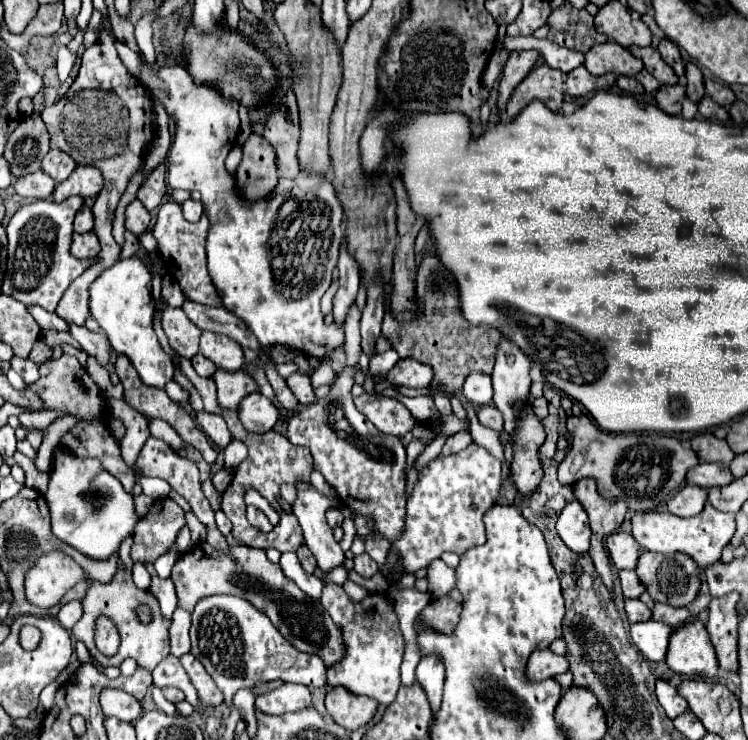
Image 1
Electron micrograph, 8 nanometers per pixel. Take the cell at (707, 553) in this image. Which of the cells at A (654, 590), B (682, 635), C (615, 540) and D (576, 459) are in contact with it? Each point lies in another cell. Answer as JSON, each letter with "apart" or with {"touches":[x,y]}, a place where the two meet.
{"A":{"touches":[658,552]},"B":"apart","C":{"touches":[636,541]},"D":{"touches":[646,511]}}

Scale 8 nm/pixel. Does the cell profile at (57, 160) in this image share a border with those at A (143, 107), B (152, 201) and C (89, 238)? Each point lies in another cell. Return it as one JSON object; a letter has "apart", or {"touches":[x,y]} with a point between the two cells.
{"A":{"touches":[65,153]},"B":"apart","C":"apart"}

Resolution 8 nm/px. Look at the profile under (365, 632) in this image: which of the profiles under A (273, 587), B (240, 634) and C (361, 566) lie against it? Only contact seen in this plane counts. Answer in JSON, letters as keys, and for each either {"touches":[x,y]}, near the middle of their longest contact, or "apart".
{"A":{"touches":[341,632]},"B":{"touches":[327,677]},"C":"apart"}

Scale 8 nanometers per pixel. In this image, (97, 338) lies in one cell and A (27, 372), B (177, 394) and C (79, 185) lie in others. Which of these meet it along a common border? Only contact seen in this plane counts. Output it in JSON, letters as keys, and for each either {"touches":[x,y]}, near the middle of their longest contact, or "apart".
{"A":"apart","B":"apart","C":"apart"}

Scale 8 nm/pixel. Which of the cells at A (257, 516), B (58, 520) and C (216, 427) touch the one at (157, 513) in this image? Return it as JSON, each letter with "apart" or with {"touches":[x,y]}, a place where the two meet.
{"A":"apart","B":{"touches":[134,526]},"C":"apart"}

